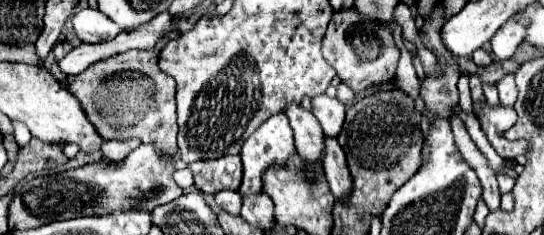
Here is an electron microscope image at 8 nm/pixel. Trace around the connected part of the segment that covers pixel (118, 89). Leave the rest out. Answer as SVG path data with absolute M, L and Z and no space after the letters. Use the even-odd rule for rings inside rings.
M168 36L162 38L152 50L128 50L124 54L112 56L108 62L102 60L102 66L98 66L98 62L94 62L82 74L68 76L68 90L72 92L72 96L76 96L76 100L80 100L84 114L88 116L88 120L92 120L92 124L94 124L96 132L100 132L102 140L138 138L142 144L156 144L156 148L160 148L160 152L176 156L176 152L178 152L178 146L176 146L178 124L176 124L176 104L174 104L174 80L166 72L162 72L158 66L158 54L166 44L168 44ZM122 66L148 68L148 72L116 70Z

